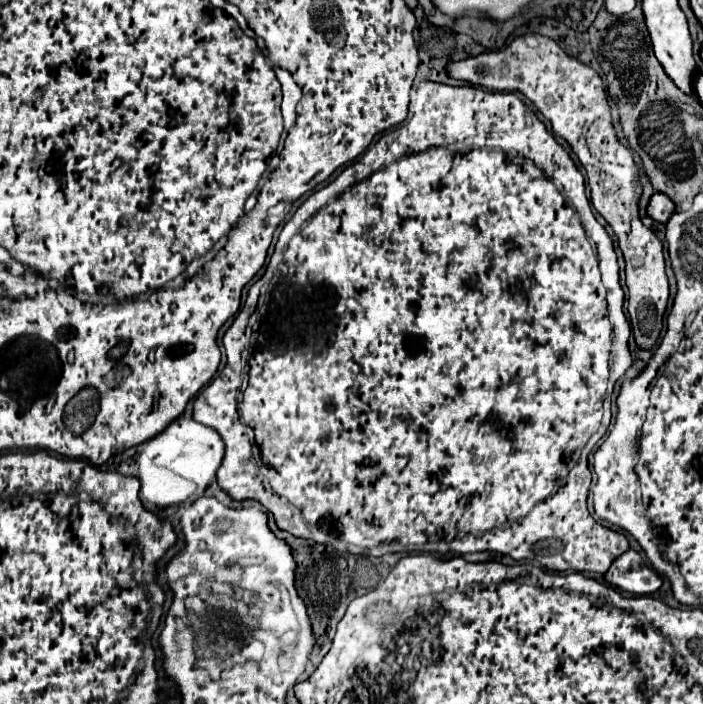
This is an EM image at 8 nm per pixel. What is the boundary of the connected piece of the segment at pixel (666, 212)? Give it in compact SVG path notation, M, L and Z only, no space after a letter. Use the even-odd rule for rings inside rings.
M654 192L650 202L648 202L648 208L646 208L646 214L658 222L666 222L670 218L670 214L674 212L674 202L662 194L662 192Z

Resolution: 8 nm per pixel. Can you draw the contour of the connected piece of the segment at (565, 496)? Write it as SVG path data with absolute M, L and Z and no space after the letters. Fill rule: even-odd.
M424 80L424 82L422 82L422 84L420 84L420 86L418 86L418 88L416 88L416 87L413 87L413 88L412 88L412 89L411 89L411 93L410 93L410 103L411 103L411 102L414 102L414 104L412 104L412 106L411 106L411 105L410 105L410 104L409 104L409 112L408 112L408 116L407 116L407 118L406 118L406 122L404 122L404 124L402 124L402 128L400 128L400 130L398 130L398 132L400 132L400 134L402 134L402 132L404 132L404 134L412 134L412 136L410 136L410 138L412 138L412 142L410 142L410 144L412 144L412 146L410 146L410 150L412 150L412 152L406 152L406 154L404 154L404 158L396 158L396 162L388 162L388 166L384 166L384 170L372 170L372 174L366 174L366 170L364 170L364 156L360 156L360 158L358 158L358 160L356 160L356 162L352 162L352 164L350 164L350 166L348 166L348 168L346 168L346 170L344 170L344 172L342 172L342 174L340 174L340 176L338 176L338 178L334 178L334 180L332 180L332 182L330 182L330 184L328 184L328 186L324 186L324 188L320 188L320 190L318 190L318 192L314 192L314 194L312 194L312 196L310 196L310 198L308 198L308 200L306 200L306 202L304 202L304 204L302 204L302 206L300 206L300 208L298 208L298 210L296 210L296 212L294 212L294 216L292 216L292 218L290 218L290 220L288 220L288 222L286 222L286 224L284 224L284 228L282 228L282 232L280 232L280 238L278 238L278 244L276 244L276 252L274 252L274 256L272 256L272 260L270 260L270 264L268 264L268 268L266 268L266 272L264 272L264 276L262 276L262 278L260 278L260 280L258 280L258 282L256 282L256 284L254 284L254 286L252 286L252 288L250 288L250 290L249 290L249 292L248 292L248 296L247 296L247 299L246 299L246 302L245 302L245 304L244 304L244 306L243 306L243 307L242 307L242 309L241 309L241 310L240 310L240 314L238 314L238 315L237 315L237 316L236 316L236 318L235 318L235 320L234 320L234 322L232 322L232 326L230 326L230 328L228 328L228 330L226 330L226 334L224 334L224 337L223 337L223 346L224 346L224 349L225 349L225 353L226 353L226 356L227 356L227 363L226 363L226 367L225 367L225 368L224 368L224 369L223 369L223 371L222 371L222 372L221 372L221 374L220 374L220 376L216 376L216 378L214 378L214 380L212 380L212 382L210 382L210 384L208 384L208 386L206 386L206 388L204 388L204 390L202 390L202 392L200 392L200 394L198 394L198 396L196 396L196 400L194 400L194 420L196 420L196 422L200 422L200 424L206 424L206 426L210 426L210 428L214 428L214 430L218 430L218 434L220 434L220 436L222 436L222 440L224 440L224 444L226 444L226 454L224 454L224 460L222 460L222 466L220 466L220 468L218 468L218 484L220 484L220 488L224 488L224 490L226 490L226 492L228 492L228 494L230 494L230 496L232 496L232 498L234 498L234 500L246 500L246 498L256 498L256 500L258 500L258 502L260 502L260 504L262 504L262 506L264 506L264 508L266 508L266 510L268 510L268 512L272 512L272 514L274 514L274 518L276 518L276 524L278 524L278 528L282 528L282 530L286 530L286 532L290 532L290 534L294 534L294 536L298 536L298 538L306 538L306 540L314 540L314 542L320 542L320 544L328 544L328 546L340 546L340 548L336 548L336 550L342 550L342 552L352 552L352 548L354 548L354 546L356 546L356 550L360 550L360 556L368 556L368 554L370 554L370 552L378 552L378 554L388 554L388 552L422 552L422 550L436 550L436 552L438 552L438 554L448 554L448 552L454 552L454 554L466 554L466 552L500 552L500 554L506 554L506 556L510 556L510 558L514 558L514 560L536 560L536 562L538 562L538 564L540 564L540 566L542 566L542 568L546 568L546 570L548 570L548 572L568 572L568 570L574 570L574 572L590 572L590 574L604 574L604 572L606 572L606 570L608 570L608 566L610 566L610 564L612 564L612 560L614 560L614 558L618 558L618 556L620 556L620 554L622 554L622 552L624 552L624 550L628 550L628 540L626 540L626 536L624 536L624 534L620 534L620 532L614 532L614 530L610 530L610 528L604 528L604 526L602 526L602 524L600 524L600 522L596 522L596 520L594 520L594 518L592 518L592 516L590 516L590 512L588 512L588 508L587 508L587 498L588 498L588 490L590 490L590 485L591 485L591 482L592 482L592 475L591 475L591 472L590 472L590 470L589 470L589 465L588 465L588 455L589 455L589 454L590 454L590 452L591 452L591 451L592 451L592 446L594 446L594 444L596 444L596 442L598 442L598 440L599 440L599 439L600 439L600 438L599 438L599 437L598 437L598 434L596 434L596 436L594 436L594 437L592 437L592 438L591 438L591 439L590 439L590 436L592 436L592 434L594 434L594 432L596 432L596 430L598 430L598 426L600 426L600 420L602 420L602 402L603 402L603 410L604 410L604 411L611 411L611 395L612 395L612 392L613 392L613 389L614 389L614 386L615 386L615 384L616 384L616 382L617 382L617 381L618 381L618 379L619 379L619 378L620 378L620 377L621 377L621 376L623 376L623 375L624 375L624 373L625 373L625 372L626 372L626 371L627 371L627 369L628 369L628 368L629 368L629 367L630 367L630 366L631 366L631 365L632 365L632 356L631 356L631 354L630 354L630 356L626 356L626 354L618 354L618 358L616 358L616 352L612 352L612 346L610 346L610 344L612 344L612 342L614 342L614 338L616 338L616 330L628 330L628 328L630 328L630 334L631 334L631 326L628 326L628 324L630 324L630 323L629 323L629 320L628 320L628 318L627 318L627 317L626 317L626 315L625 315L625 314L624 314L624 312L622 312L622 304L624 304L624 292L622 292L622 287L621 287L621 284L620 284L620 282L618 282L618 262L616 262L616 252L614 252L614 248L612 248L612 240L610 240L610 236L608 236L608 234L606 234L606 230L604 230L604 226L600 226L600 224L598 224L598 220L596 220L596 218L594 218L594 214L592 214L592 210L590 210L590 204L588 204L588 198L586 198L586 194L584 194L584 176L582 176L582 174L580 174L580 172L578 172L578 168L576 168L576 166L574 166L574 162L572 162L572 158L570 158L570 156L568 156L568 152L566 152L566 150L564 150L564 148L562 148L562 146L560 146L560 144L558 144L558 142L556 142L556 140L554 140L554 138L552 138L552 136L550 136L550 134L548 134L548 130L546 130L546 126L544 126L544 124L542 124L542 122L540 122L540 120L538 120L538 116L536 116L536 114L534 114L534 112L532 112L532 110L530 110L530 108L528 108L528 106L526 106L526 104L524 104L524 102L522 102L522 100L520 100L520 98L518 98L518 96L516 96L516 95L515 95L515 94L514 94L514 93L513 93L513 92L499 92L499 91L496 91L496 92L490 92L490 91L484 91L484 90L483 90L483 89L481 89L481 88L479 88L479 87L476 87L476 86L474 86L474 85L467 85L467 86L448 86L448 84L440 84L440 82L430 82L430 80ZM452 130L454 130L454 132L456 132L456 130L458 130L458 132L456 132L456 134L466 134L466 136L464 136L464 138L466 138L466 140L468 140L468 150L444 150L444 146L448 146L448 144L450 144L450 142L448 142L448 140L452 140L452 138L454 138L454 140L458 140L458 138L460 138L460 136L454 136L454 132L452 132ZM338 296L340 296L340 314L338 314L338 312L336 312L336 310L334 310L334 306L336 306L336 300L338 300ZM610 352L612 352L612 362L610 362L610 364L612 364L612 370L610 370L610 372L612 372L612 375L611 375L611 376L610 376L610 378L609 378L609 381L608 381L608 360L610 360Z

